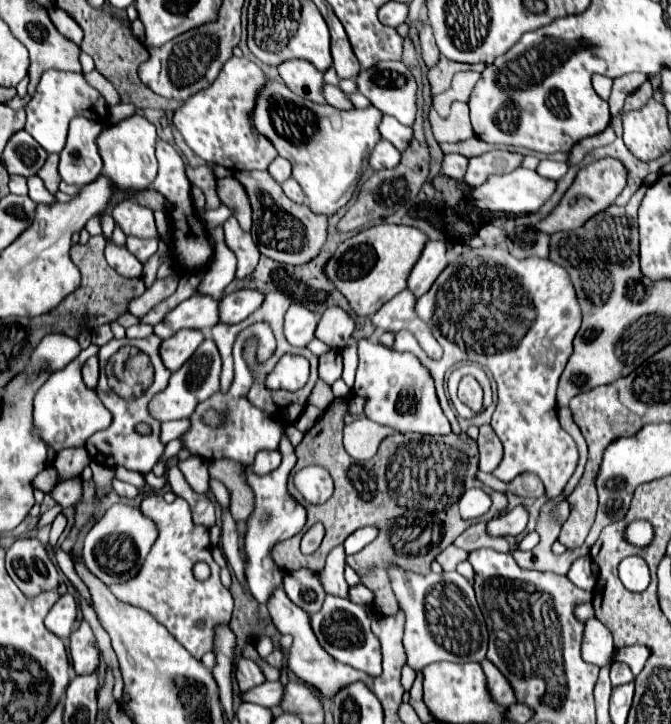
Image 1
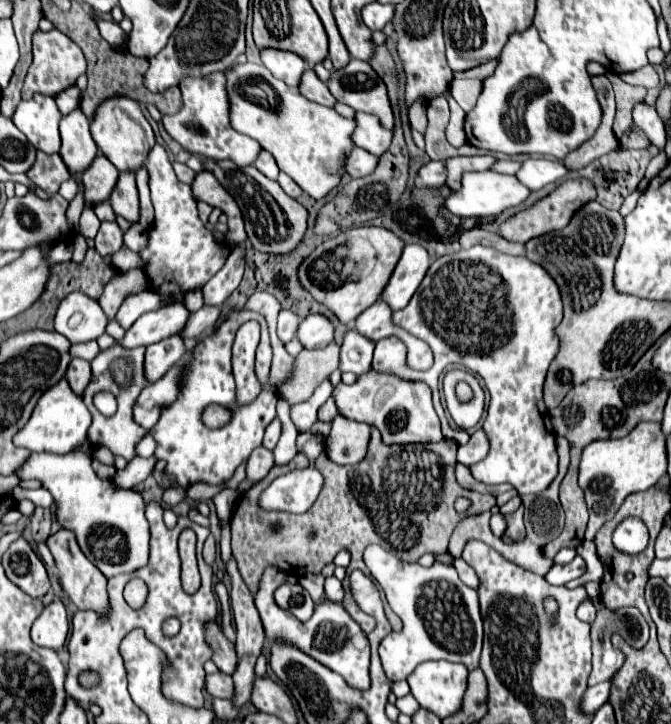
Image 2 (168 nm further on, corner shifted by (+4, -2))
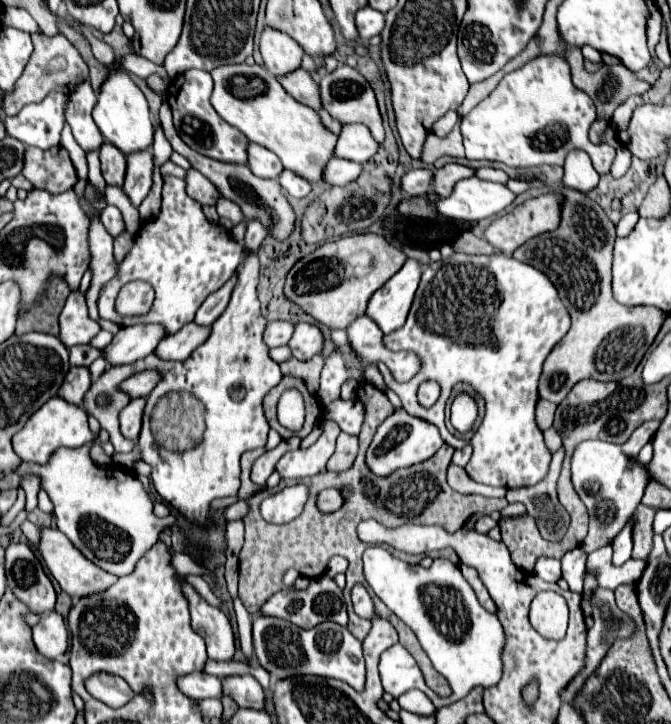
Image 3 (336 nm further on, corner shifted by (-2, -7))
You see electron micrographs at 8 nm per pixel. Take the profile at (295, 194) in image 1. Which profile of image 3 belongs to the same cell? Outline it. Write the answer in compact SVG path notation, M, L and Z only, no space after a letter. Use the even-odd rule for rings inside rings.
M284 170L284 172L280 174L278 182L282 184L284 192L290 194L290 196L294 196L294 198L304 198L304 196L308 196L310 190L312 190L312 186L310 186L304 178L296 176L296 174L290 172L290 170Z

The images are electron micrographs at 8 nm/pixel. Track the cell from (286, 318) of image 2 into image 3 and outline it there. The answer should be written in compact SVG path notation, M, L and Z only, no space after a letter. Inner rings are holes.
M278 320L278 322L268 322L264 330L264 340L266 344L274 346L286 346L290 342L290 336L294 334L294 324Z

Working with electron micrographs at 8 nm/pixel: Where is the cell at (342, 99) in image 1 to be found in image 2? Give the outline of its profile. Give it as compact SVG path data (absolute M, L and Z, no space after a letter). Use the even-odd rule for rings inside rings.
M306 69L306 71L304 71L302 81L300 81L300 85L298 85L298 91L300 91L300 95L304 95L306 99L310 99L310 101L314 101L314 103L320 103L320 105L332 107L332 105L336 103L336 99L332 99L332 93L328 91L326 83L322 83L312 69Z

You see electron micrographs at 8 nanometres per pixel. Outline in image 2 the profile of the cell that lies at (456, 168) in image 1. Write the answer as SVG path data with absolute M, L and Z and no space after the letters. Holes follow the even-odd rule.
M430 161L418 169L420 183L424 187L442 187L446 181L446 171L442 161Z

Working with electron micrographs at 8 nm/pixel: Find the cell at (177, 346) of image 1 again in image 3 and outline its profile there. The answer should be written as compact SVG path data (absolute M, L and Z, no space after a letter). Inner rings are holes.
M152 368L134 374L132 378L128 378L126 382L122 382L122 390L130 396L130 398L140 398L140 396L148 396L148 392L156 386L156 382L160 380L162 372L156 372Z

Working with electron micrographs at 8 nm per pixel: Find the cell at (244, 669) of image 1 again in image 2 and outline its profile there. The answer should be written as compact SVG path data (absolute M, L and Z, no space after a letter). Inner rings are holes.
M212 621L206 625L206 641L208 641L208 647L212 649L212 661L216 663L216 667L222 673L232 675L232 671L236 669L234 643L224 637L218 621Z

